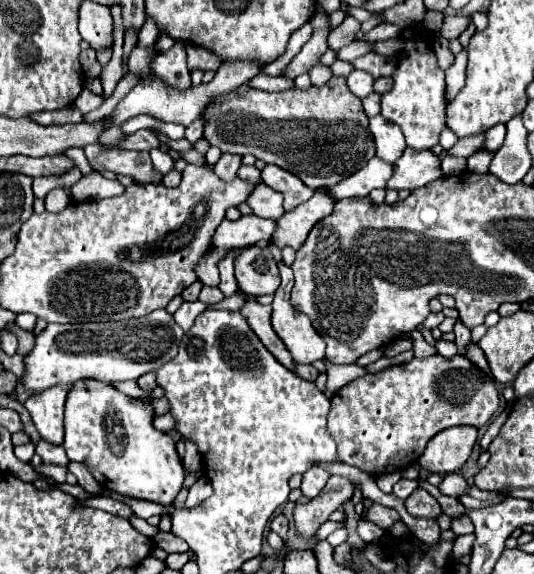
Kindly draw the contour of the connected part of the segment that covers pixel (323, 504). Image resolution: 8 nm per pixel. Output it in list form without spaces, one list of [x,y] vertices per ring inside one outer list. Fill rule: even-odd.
[[[331,475],[327,485],[321,489],[321,493],[311,499],[309,503],[299,503],[293,509],[293,519],[295,519],[295,533],[297,537],[303,537],[311,541],[321,527],[321,521],[325,523],[329,515],[339,509],[347,499],[353,497],[353,487],[347,483],[347,479]]]

